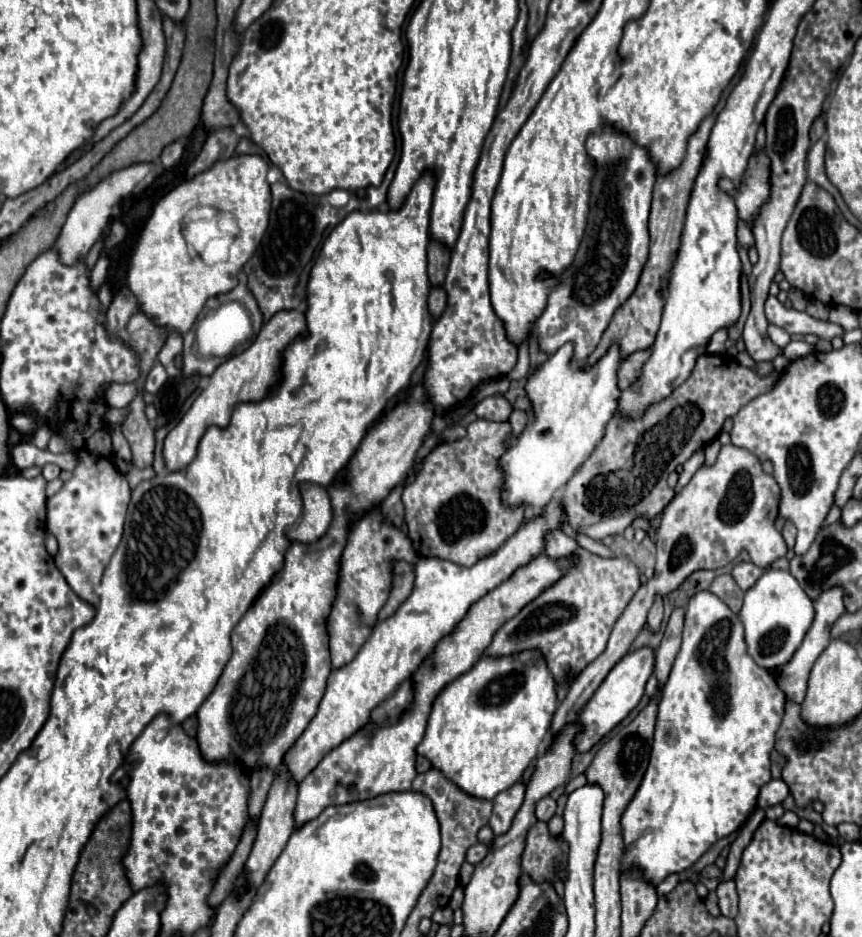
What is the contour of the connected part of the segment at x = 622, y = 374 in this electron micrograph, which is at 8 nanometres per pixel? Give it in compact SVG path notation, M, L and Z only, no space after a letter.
M650 349L638 351L638 353L630 355L630 357L620 365L620 369L618 369L618 387L620 387L620 389L626 389L626 387L634 381L634 377L640 373L640 369L642 369L642 365L644 365L644 361L646 361L648 355L650 355Z

